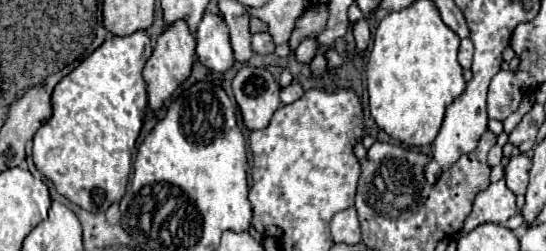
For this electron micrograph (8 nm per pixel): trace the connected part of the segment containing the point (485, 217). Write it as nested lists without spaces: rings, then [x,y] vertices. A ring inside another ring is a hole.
[[[500,179],[498,183],[492,183],[488,189],[476,195],[472,213],[466,217],[460,233],[468,233],[482,223],[504,225],[512,215],[518,213],[514,201],[516,201],[516,195],[508,189],[504,179]]]

